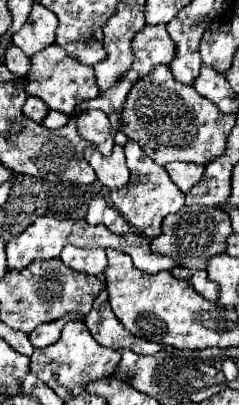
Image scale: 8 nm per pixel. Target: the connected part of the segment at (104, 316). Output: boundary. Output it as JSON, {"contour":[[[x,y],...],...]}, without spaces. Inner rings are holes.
{"contour":[[[105,287],[101,289],[99,297],[95,297],[95,305],[93,305],[91,313],[85,315],[85,325],[91,331],[91,335],[95,337],[95,341],[103,347],[131,349],[133,353],[143,353],[143,355],[151,355],[151,353],[157,353],[163,349],[159,343],[143,341],[143,339],[127,333],[123,323],[111,311]]]}

